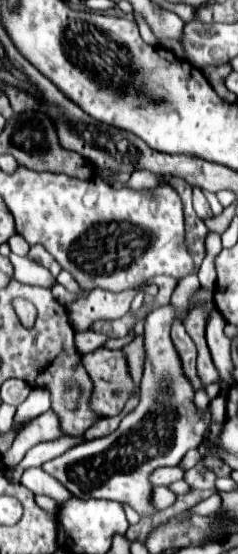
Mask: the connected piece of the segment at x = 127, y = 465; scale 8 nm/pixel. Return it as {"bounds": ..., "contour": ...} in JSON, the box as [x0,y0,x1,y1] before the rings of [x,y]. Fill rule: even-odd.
{"bounds":[41,303,209,517],"contour":[[[171,303],[151,311],[147,315],[147,321],[145,321],[147,361],[145,361],[145,371],[143,371],[143,379],[141,379],[141,401],[139,401],[137,409],[121,421],[119,429],[107,437],[79,443],[73,449],[59,455],[59,459],[53,459],[53,461],[47,461],[45,465],[41,465],[45,473],[53,475],[75,497],[79,497],[79,499],[111,499],[111,501],[127,503],[141,517],[151,517],[151,515],[159,513],[153,507],[153,485],[149,481],[149,475],[153,473],[153,469],[159,469],[165,465],[179,465],[183,455],[189,449],[197,449],[199,443],[203,441],[203,431],[207,429],[207,423],[209,423],[209,411],[199,413],[193,405],[193,387],[183,375],[179,355],[177,355],[177,351],[171,343],[171,337],[169,337],[171,325],[175,319],[180,319],[180,315]]]}

